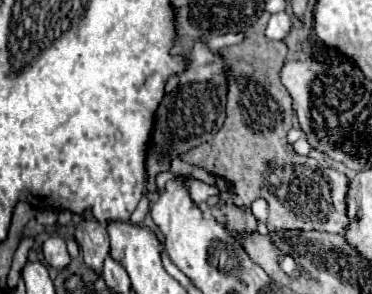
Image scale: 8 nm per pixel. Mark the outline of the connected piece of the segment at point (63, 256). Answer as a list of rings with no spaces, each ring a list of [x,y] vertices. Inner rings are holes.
[[[50,236],[42,244],[42,252],[46,262],[56,270],[66,270],[70,266],[70,254],[66,250],[66,242],[60,236]]]

